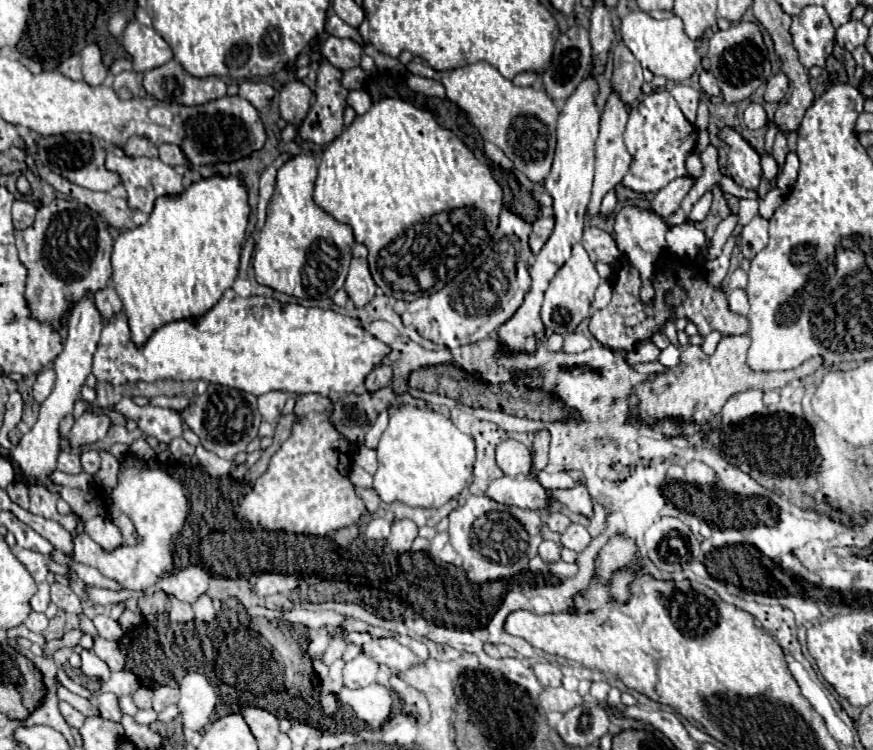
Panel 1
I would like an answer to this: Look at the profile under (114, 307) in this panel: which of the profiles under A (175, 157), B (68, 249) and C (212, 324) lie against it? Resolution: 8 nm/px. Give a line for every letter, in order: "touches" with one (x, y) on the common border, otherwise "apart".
A: apart
B: touches (101, 289)
C: touches (113, 315)

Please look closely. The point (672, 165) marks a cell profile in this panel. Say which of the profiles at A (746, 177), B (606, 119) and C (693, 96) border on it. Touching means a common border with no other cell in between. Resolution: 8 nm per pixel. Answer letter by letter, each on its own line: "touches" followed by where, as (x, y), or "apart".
A: apart
B: touches (626, 146)
C: touches (681, 110)

